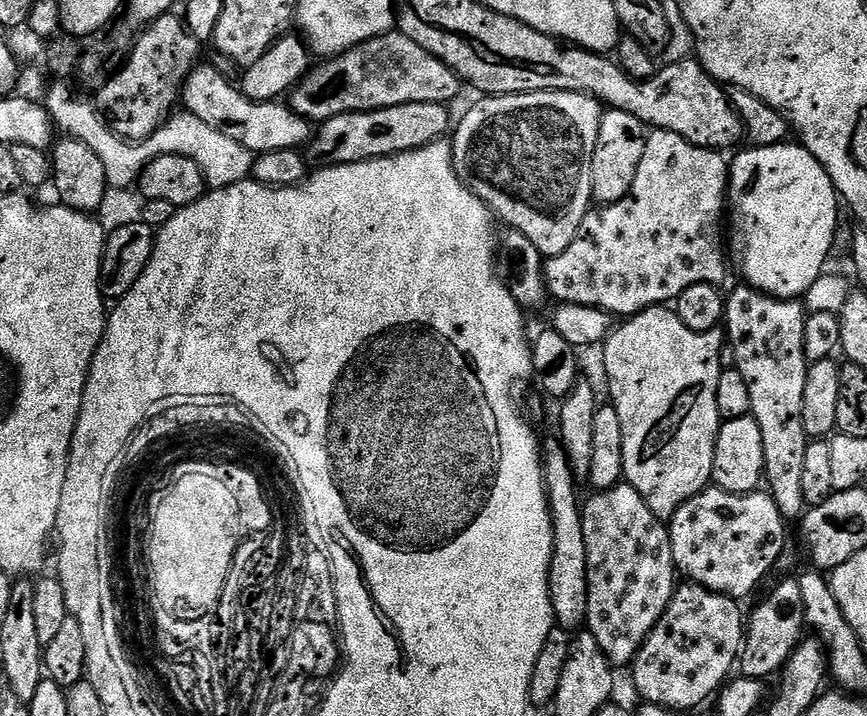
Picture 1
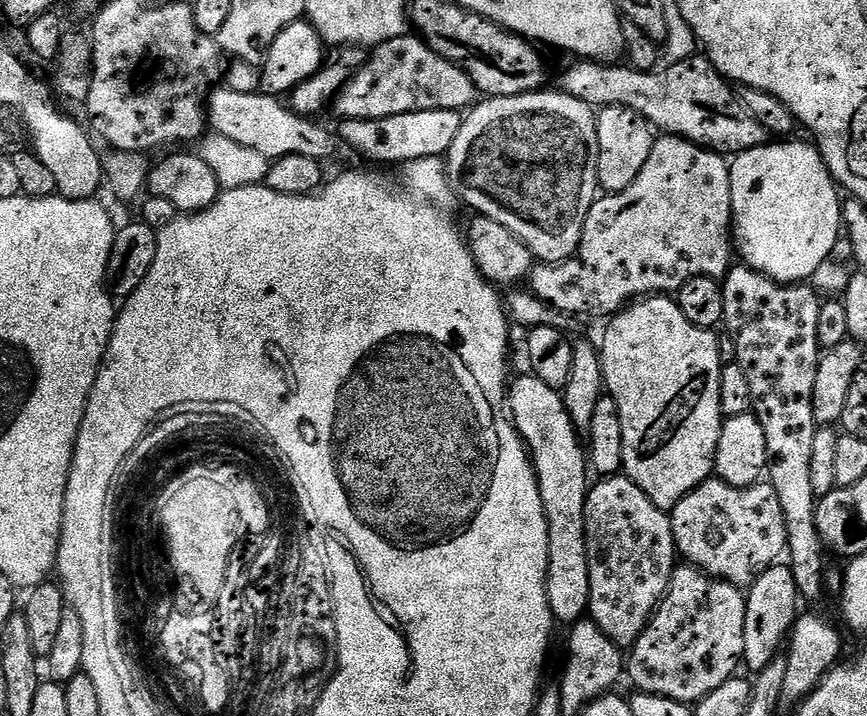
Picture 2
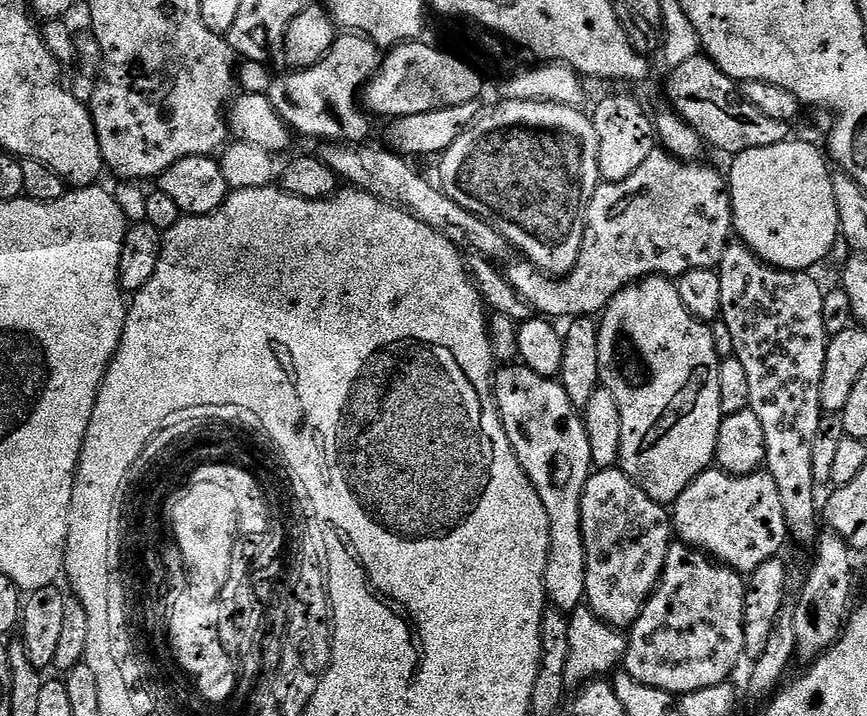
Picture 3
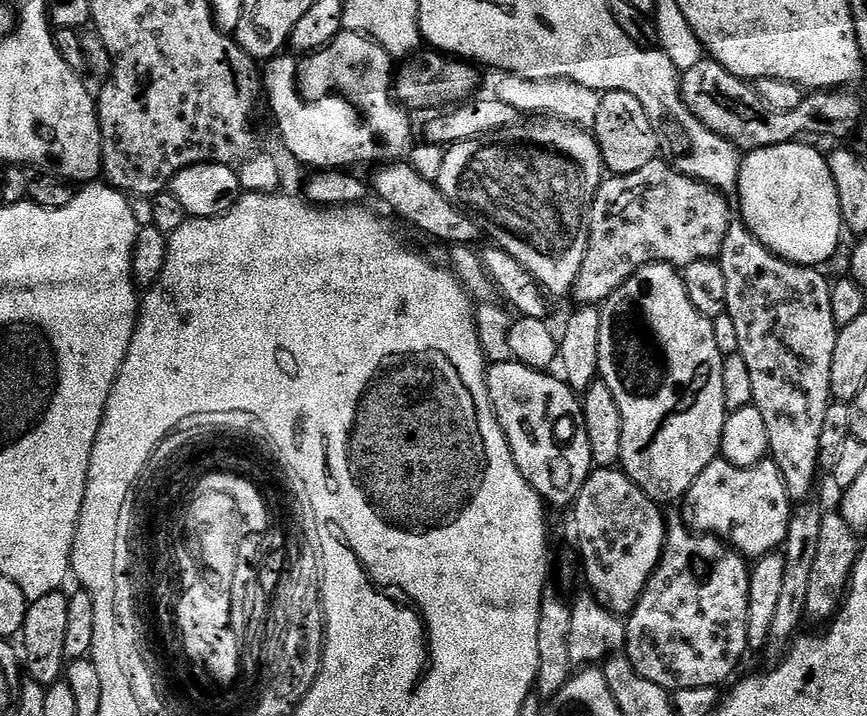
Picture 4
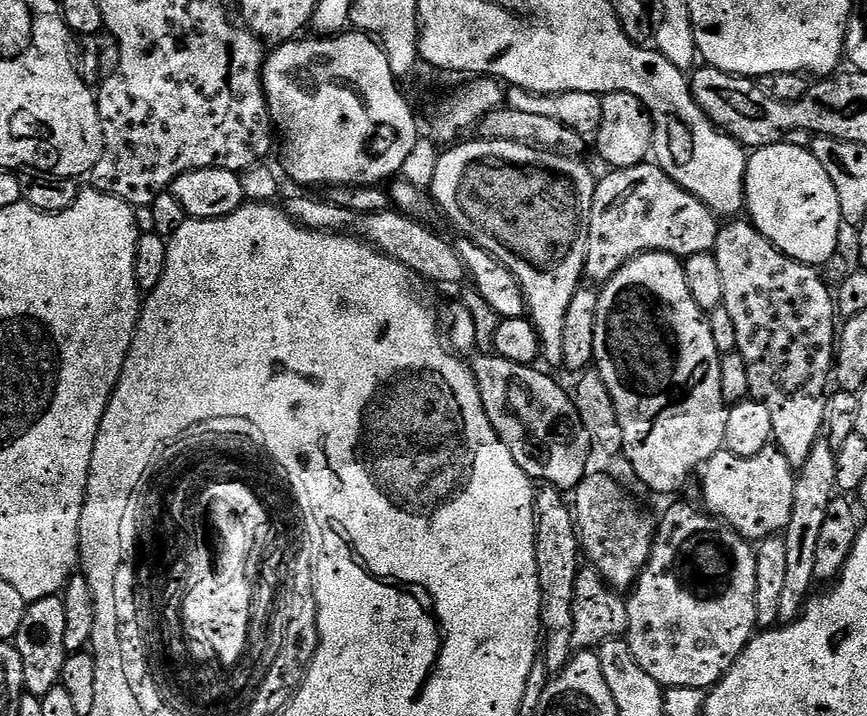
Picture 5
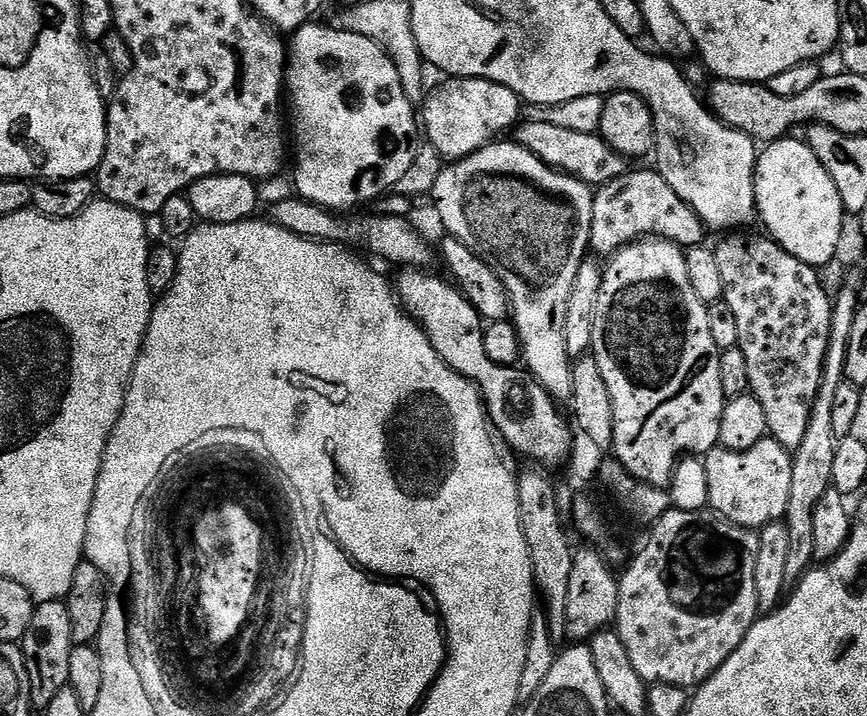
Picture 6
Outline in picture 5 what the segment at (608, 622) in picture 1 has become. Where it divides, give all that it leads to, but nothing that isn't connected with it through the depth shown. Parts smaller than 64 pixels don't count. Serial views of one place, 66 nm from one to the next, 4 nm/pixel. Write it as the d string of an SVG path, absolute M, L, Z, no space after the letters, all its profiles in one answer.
M595 470L589 471L582 483L575 488L570 507L583 559L595 568L598 575L608 583L609 588L620 594L627 593L635 585L641 570L650 558L650 550L656 537L657 521L654 516L652 520L650 513L643 512L639 502L614 477L607 476L604 472L595 472Z

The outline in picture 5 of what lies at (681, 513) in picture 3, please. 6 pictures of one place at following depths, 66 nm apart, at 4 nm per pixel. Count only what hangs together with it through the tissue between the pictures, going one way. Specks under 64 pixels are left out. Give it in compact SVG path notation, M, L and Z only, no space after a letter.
M774 446L762 450L762 454L754 454L754 458L738 458L729 452L718 451L704 463L699 476L703 507L741 538L759 542L783 533L794 506L796 478L793 468Z

